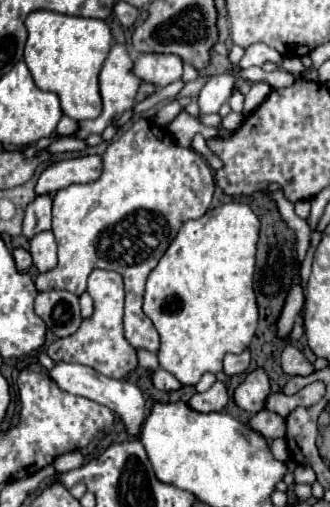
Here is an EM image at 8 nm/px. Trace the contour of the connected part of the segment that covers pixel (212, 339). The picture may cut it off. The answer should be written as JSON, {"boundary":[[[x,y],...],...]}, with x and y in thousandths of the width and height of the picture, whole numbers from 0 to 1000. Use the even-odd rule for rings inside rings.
{"boundary":[[[691,398],[691,402],[673,402],[661,410],[630,414],[600,434],[558,438],[558,446],[545,450],[545,458],[533,462],[533,469],[521,473],[521,481],[509,485],[509,493],[485,509],[479,525],[455,536],[448,556],[442,556],[442,576],[436,576],[436,619],[461,631],[467,647],[485,659],[485,675],[491,675],[491,682],[479,690],[485,726],[497,726],[515,738],[527,738],[545,757],[558,757],[558,761],[594,761],[594,753],[612,746],[612,738],[624,738],[624,734],[661,738],[673,730],[673,706],[679,706],[679,698],[691,698],[691,694],[727,698],[727,694],[739,694],[758,682],[758,675],[770,667],[770,655],[776,655],[776,643],[782,643],[782,604],[776,604],[776,580],[770,580],[770,568],[764,568],[764,560],[770,560],[770,509],[776,509],[776,477],[782,477],[782,469],[788,469],[788,434],[764,418],[764,410],[752,402],[733,402],[733,398]]]}

